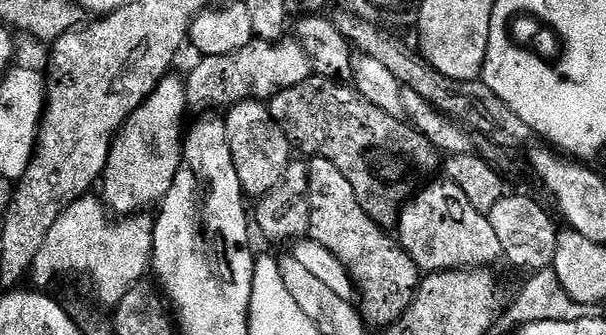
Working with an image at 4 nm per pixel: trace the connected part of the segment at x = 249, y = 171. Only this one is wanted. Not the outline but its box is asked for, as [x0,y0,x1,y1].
[226,99,293,196]

